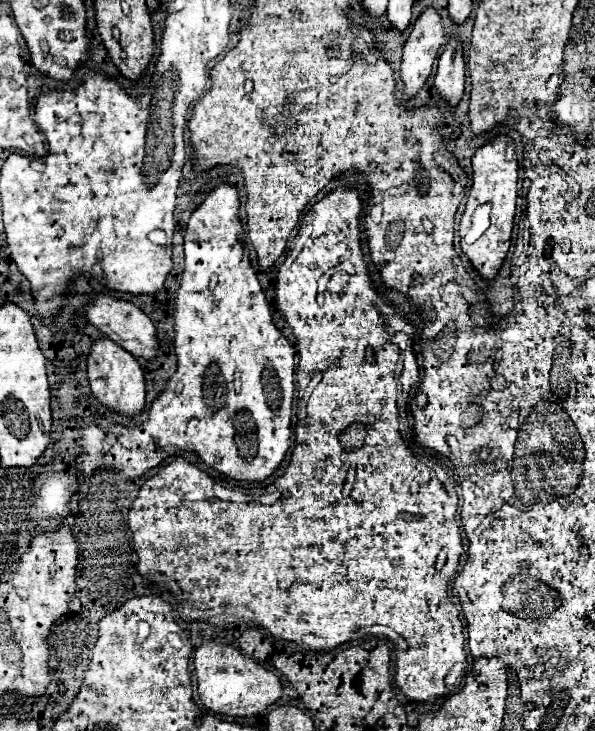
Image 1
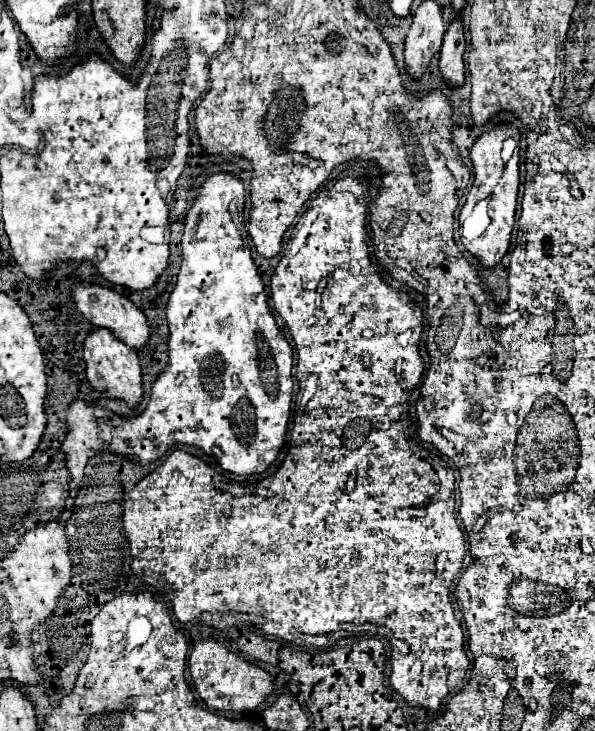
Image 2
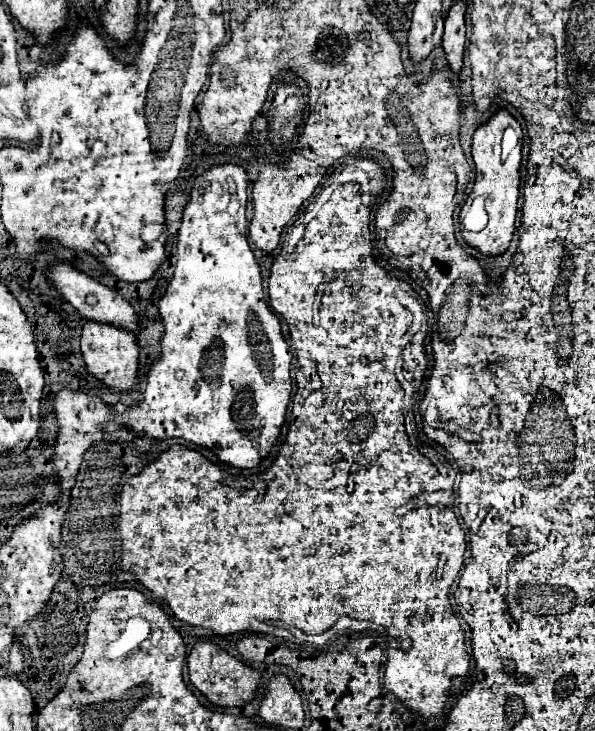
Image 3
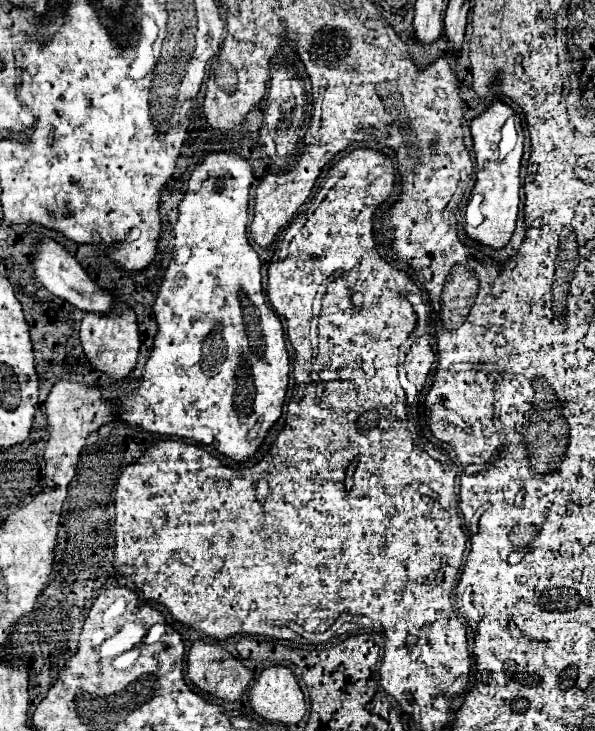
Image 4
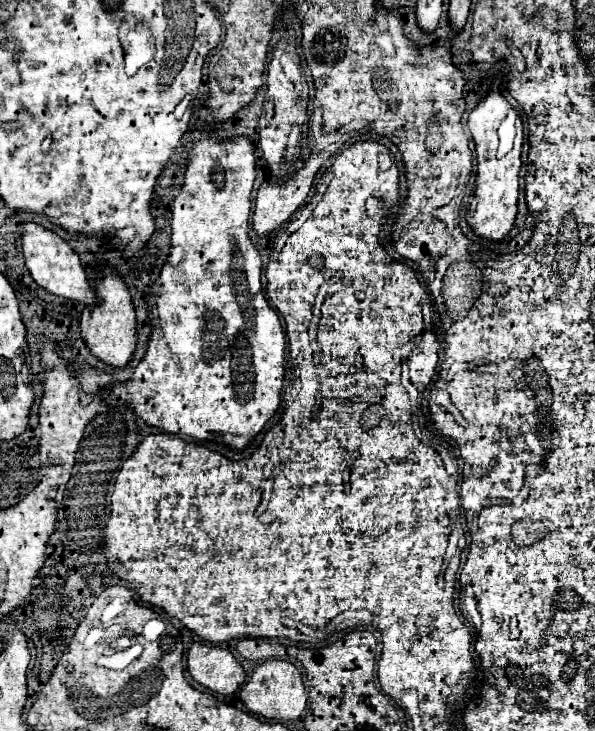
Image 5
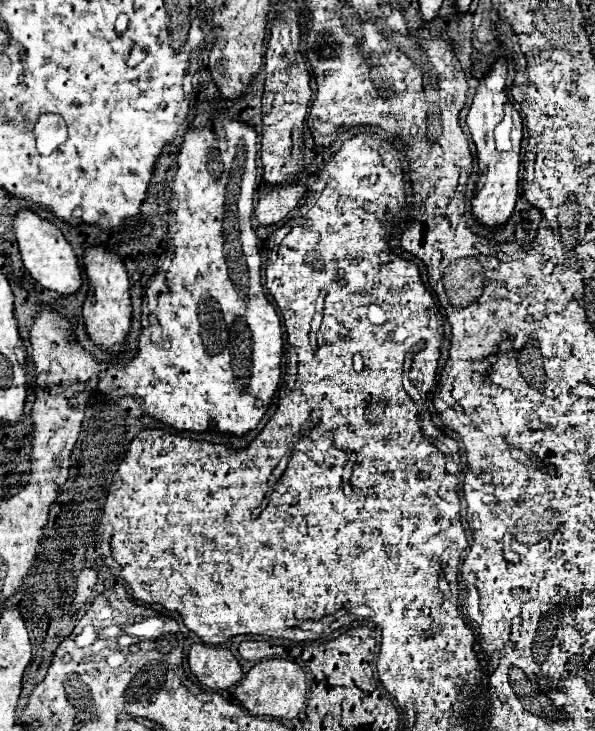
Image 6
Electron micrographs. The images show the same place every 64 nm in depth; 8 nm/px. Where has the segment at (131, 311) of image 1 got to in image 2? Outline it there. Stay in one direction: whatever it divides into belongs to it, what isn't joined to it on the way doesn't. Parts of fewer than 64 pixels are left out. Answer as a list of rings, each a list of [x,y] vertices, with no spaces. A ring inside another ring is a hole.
[[[76,282],[76,284],[72,284],[72,298],[74,298],[78,310],[82,312],[82,316],[86,320],[90,320],[96,328],[110,330],[120,342],[124,342],[132,350],[138,352],[148,344],[148,340],[150,340],[150,324],[148,324],[144,312],[140,312],[122,294],[118,294],[118,292],[110,290],[110,288],[104,288],[104,286],[90,286],[90,284],[84,284],[84,282]]]

